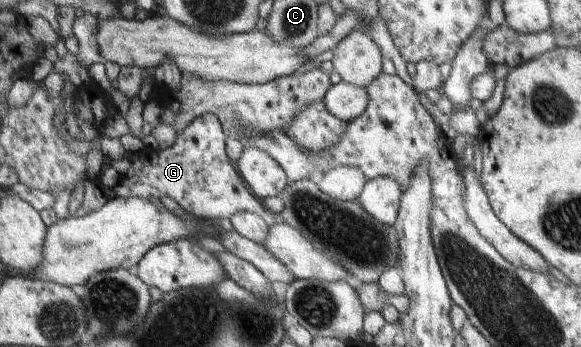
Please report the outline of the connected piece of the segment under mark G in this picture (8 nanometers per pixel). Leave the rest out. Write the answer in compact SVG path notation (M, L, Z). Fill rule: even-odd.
M214 114L196 118L183 132L179 133L175 143L163 151L144 147L141 151L126 153L121 161L103 160L102 173L96 183L107 199L111 198L139 198L167 196L175 200L189 215L195 219L231 219L240 212L252 212L259 215L270 227L281 224L281 215L269 211L263 201L257 198L251 187L244 181L239 169L228 157L227 137L220 120Z

